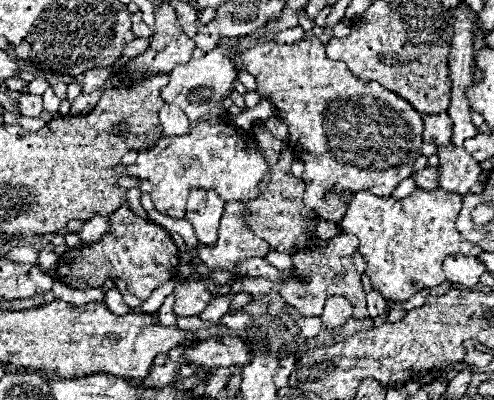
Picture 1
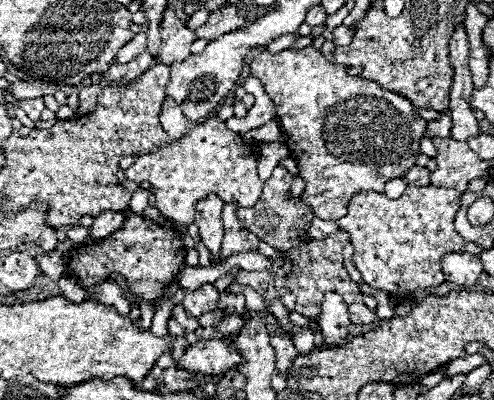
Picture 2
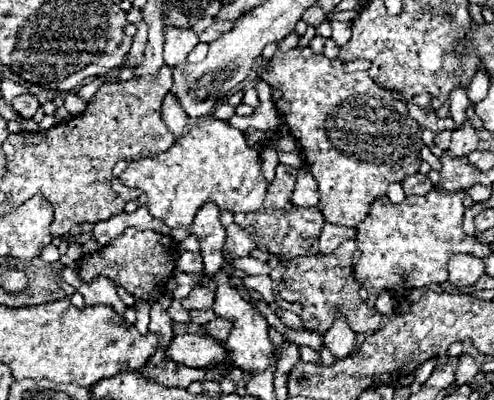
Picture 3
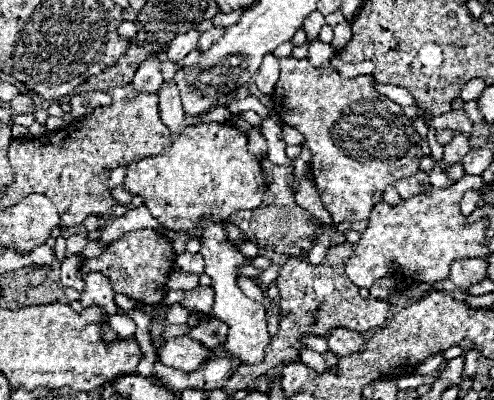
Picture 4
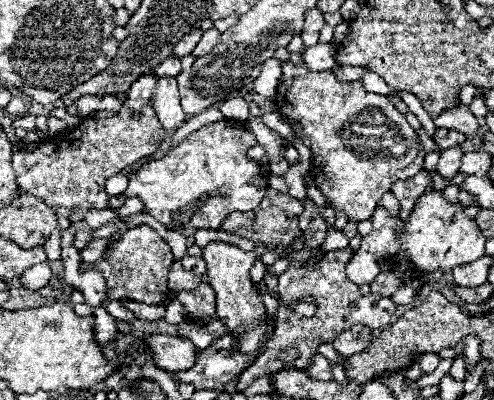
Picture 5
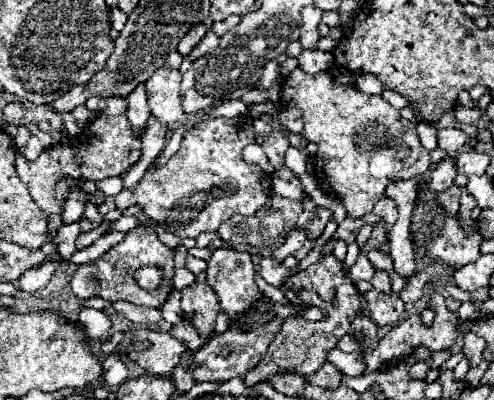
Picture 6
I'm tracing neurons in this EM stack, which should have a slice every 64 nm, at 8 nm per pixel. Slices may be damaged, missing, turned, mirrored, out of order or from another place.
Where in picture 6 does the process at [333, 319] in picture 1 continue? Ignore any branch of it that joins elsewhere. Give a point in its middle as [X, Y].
[363, 334]

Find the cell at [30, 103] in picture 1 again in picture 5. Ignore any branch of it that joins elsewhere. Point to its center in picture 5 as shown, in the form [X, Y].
[19, 107]

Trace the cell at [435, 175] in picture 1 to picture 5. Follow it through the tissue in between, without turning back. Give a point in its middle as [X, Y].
[407, 192]

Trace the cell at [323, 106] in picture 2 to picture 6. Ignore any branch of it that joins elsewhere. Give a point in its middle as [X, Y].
[364, 145]

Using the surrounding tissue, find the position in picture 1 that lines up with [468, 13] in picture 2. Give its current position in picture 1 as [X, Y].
[469, 15]

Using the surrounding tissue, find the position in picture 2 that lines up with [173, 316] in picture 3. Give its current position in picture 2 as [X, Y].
[177, 321]

